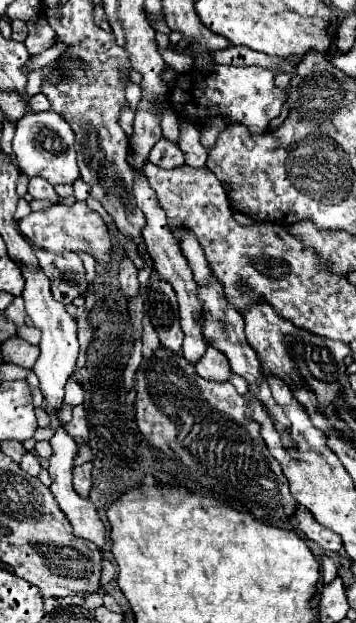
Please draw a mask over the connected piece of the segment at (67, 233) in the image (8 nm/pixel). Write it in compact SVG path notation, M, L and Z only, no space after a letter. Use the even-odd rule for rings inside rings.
M75 202L71 206L57 204L47 210L31 212L27 218L19 222L19 230L31 244L35 244L37 248L45 248L49 252L57 252L57 254L59 252L87 252L103 264L109 264L113 260L113 250L111 250L113 246L111 246L107 226L103 218L97 212L93 212L85 202Z

